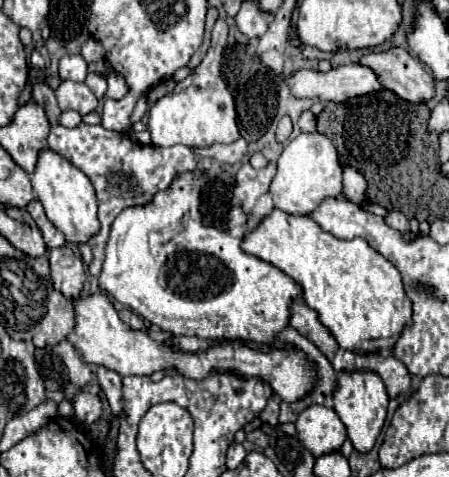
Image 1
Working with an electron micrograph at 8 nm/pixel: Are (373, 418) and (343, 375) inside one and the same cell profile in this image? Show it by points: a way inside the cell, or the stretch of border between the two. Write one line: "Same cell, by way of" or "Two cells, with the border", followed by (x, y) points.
Same cell, by way of (363, 413), (359, 393)

